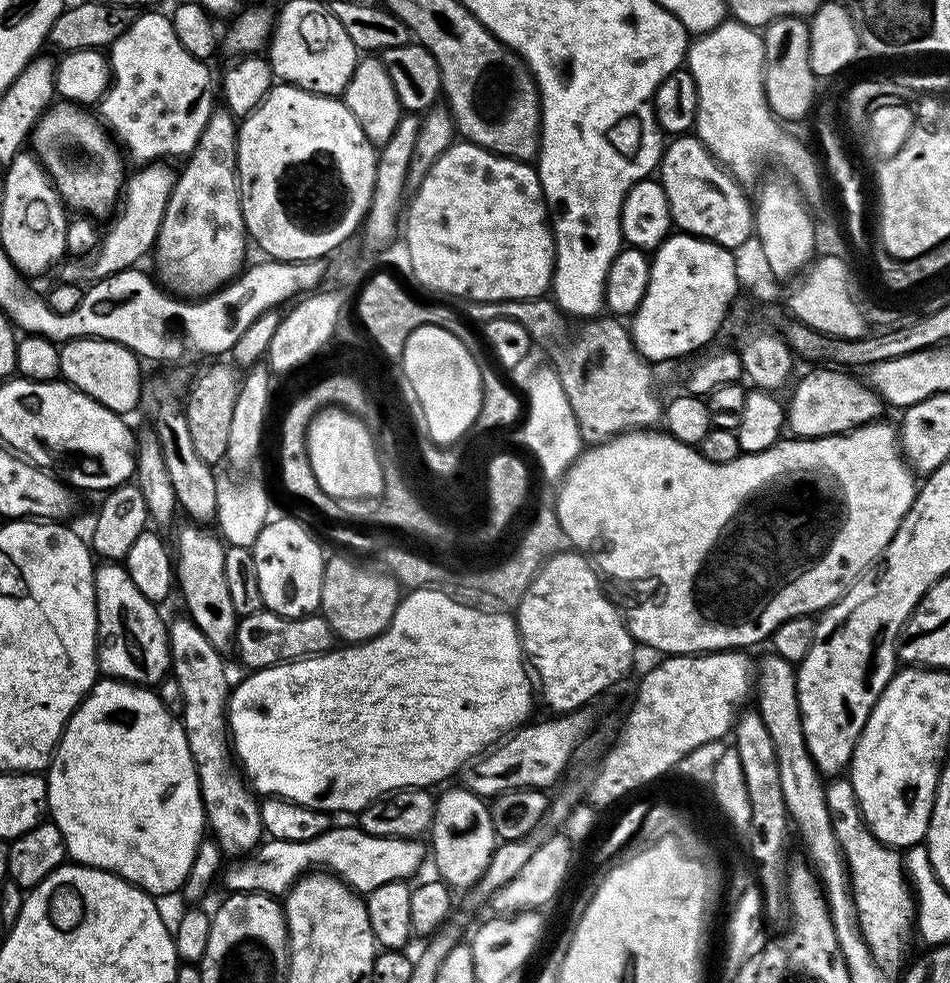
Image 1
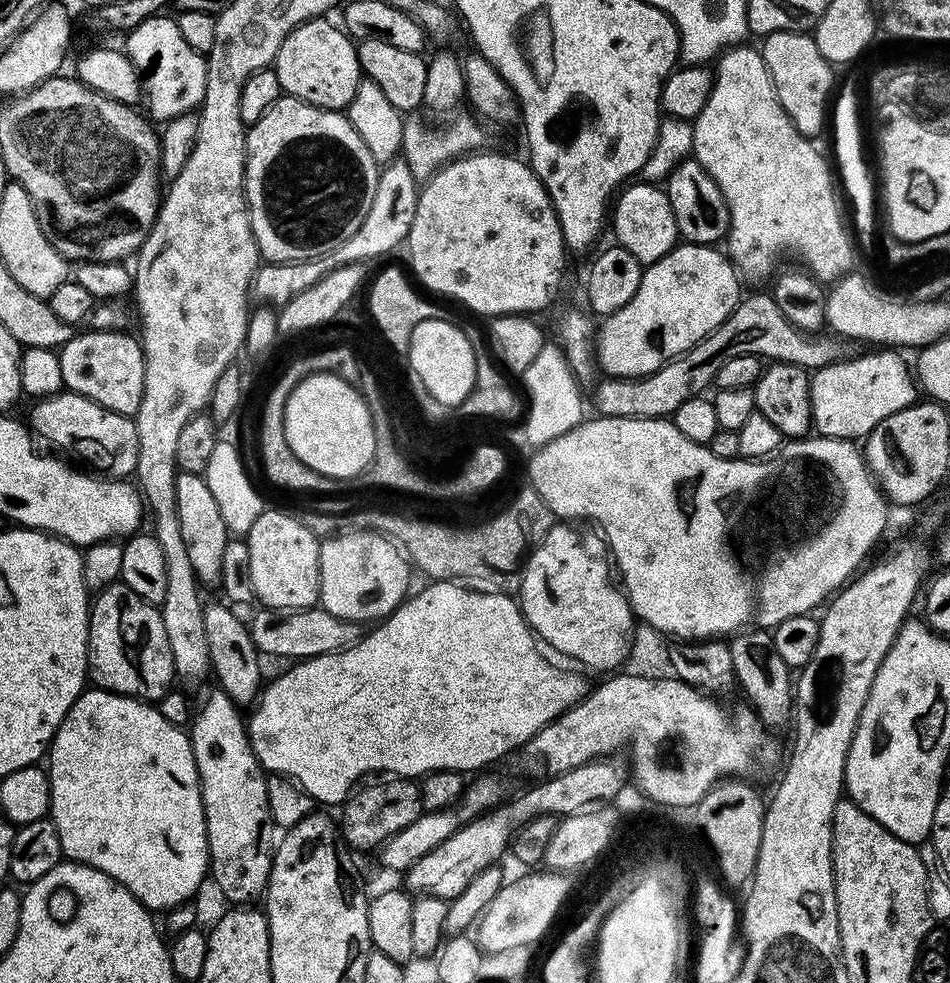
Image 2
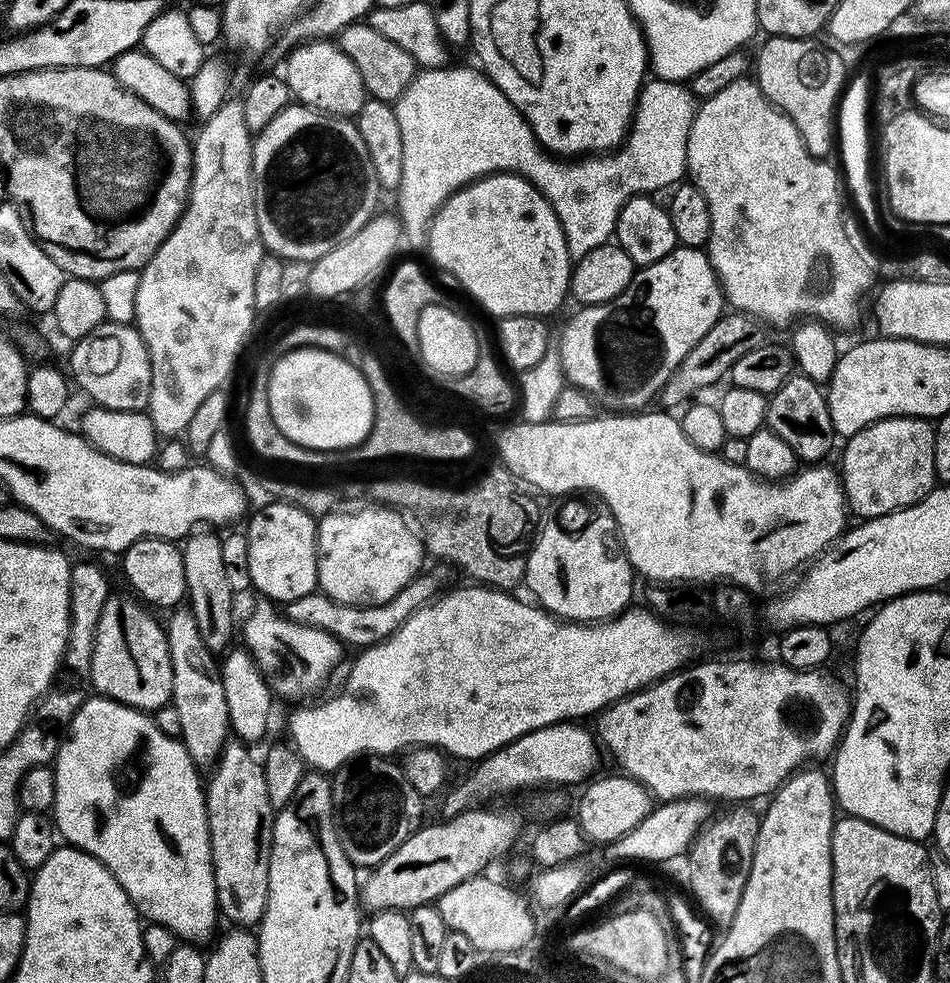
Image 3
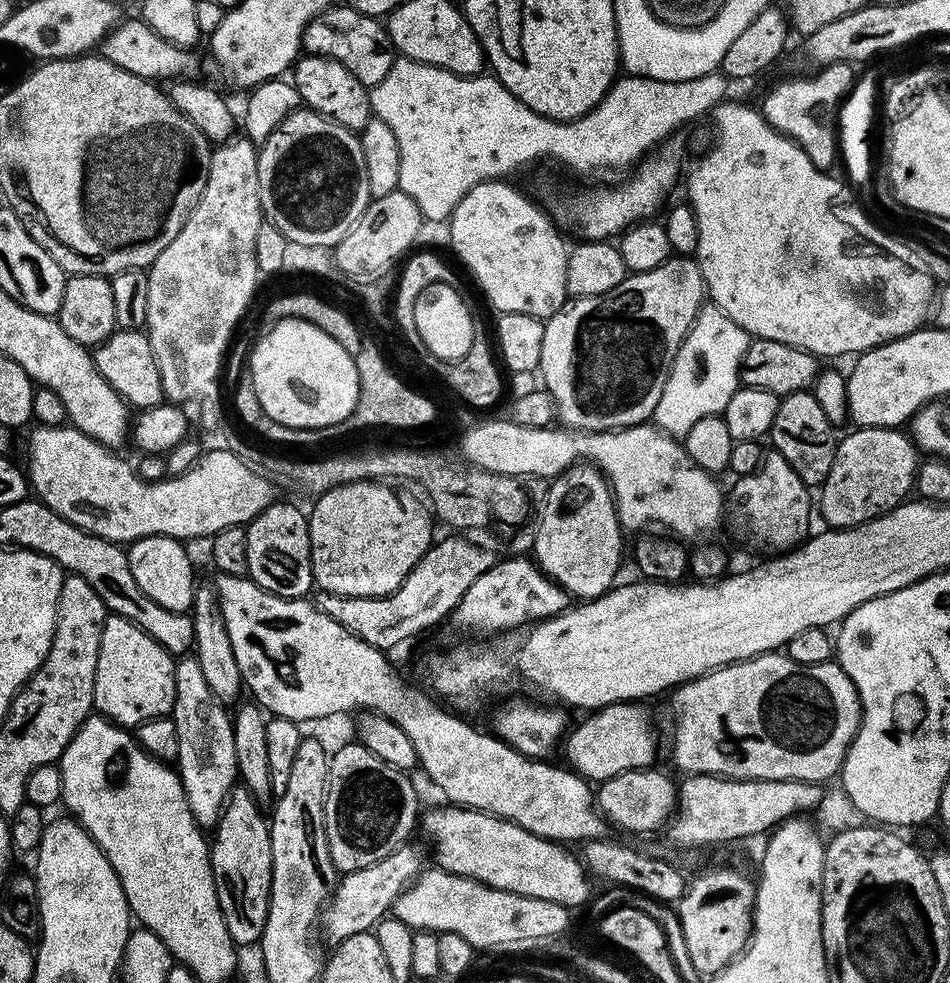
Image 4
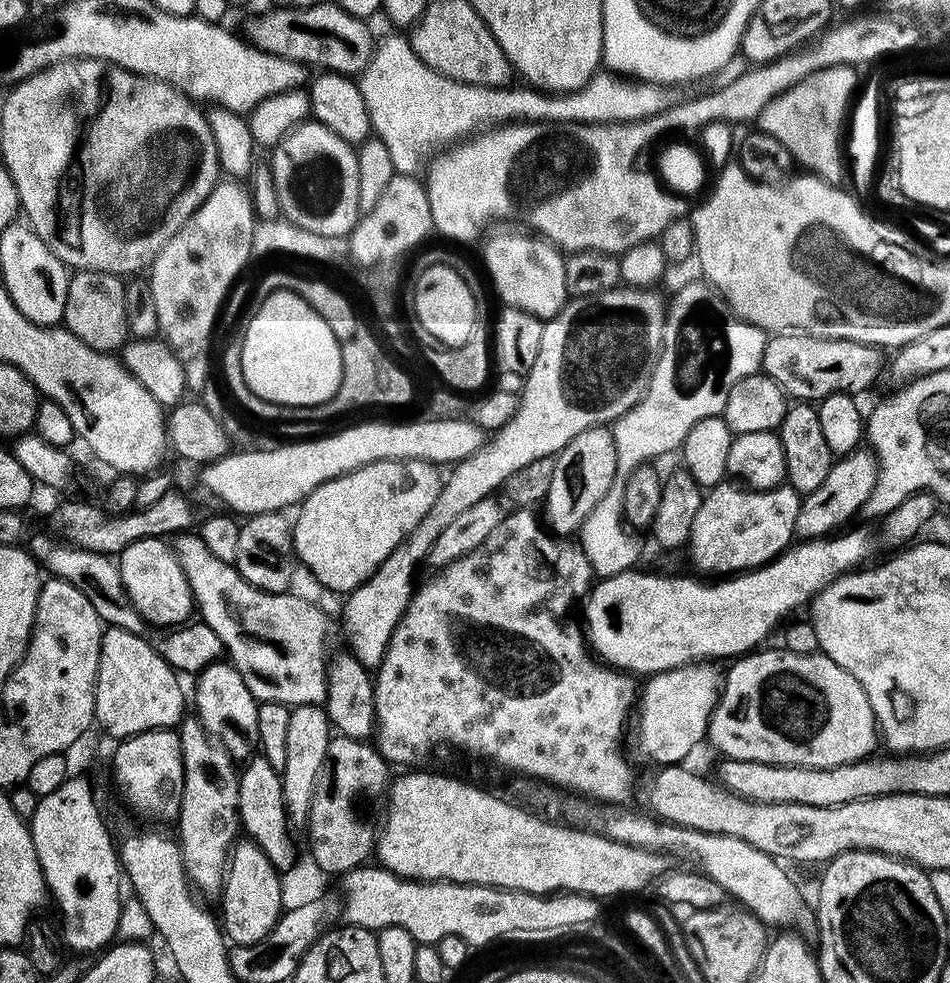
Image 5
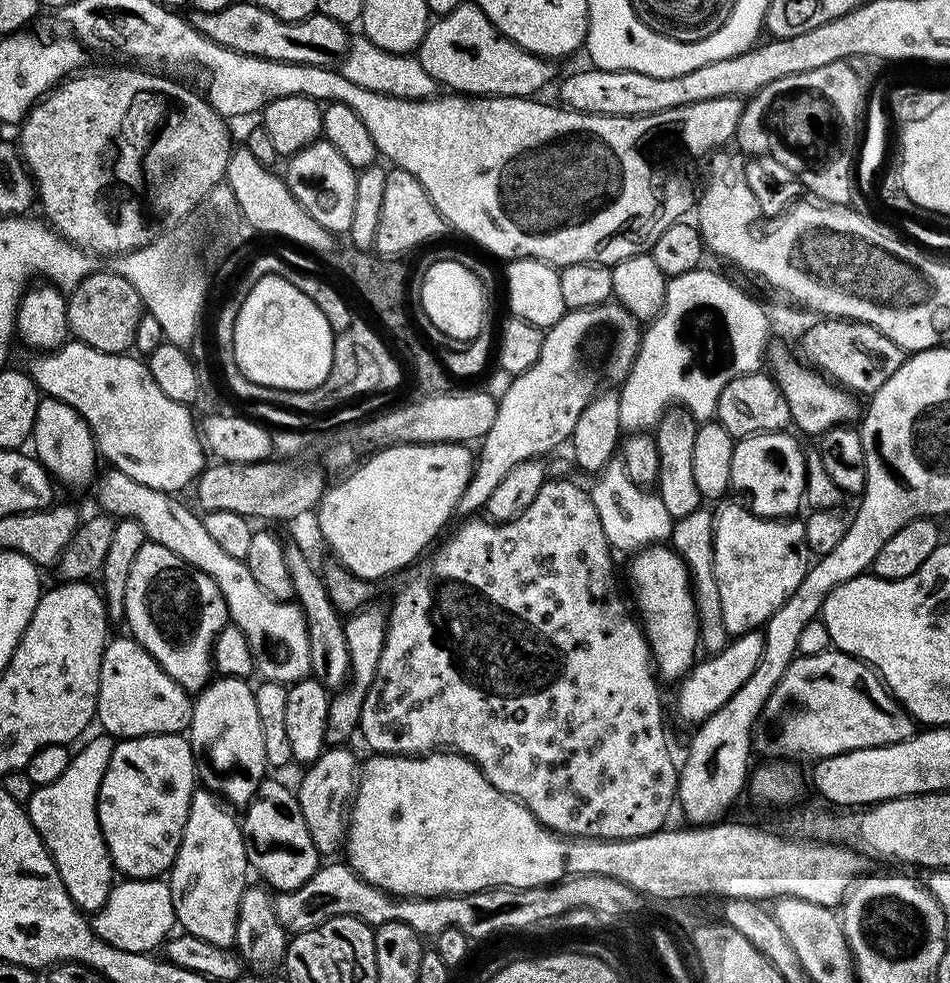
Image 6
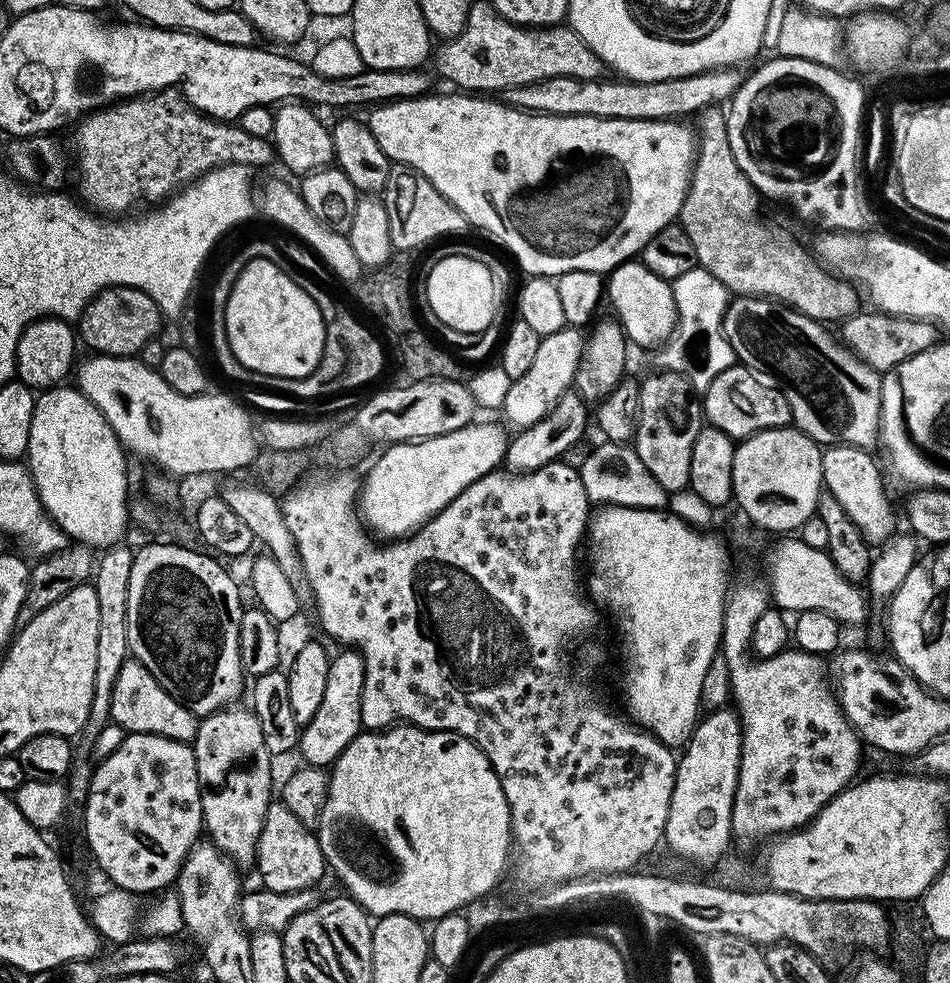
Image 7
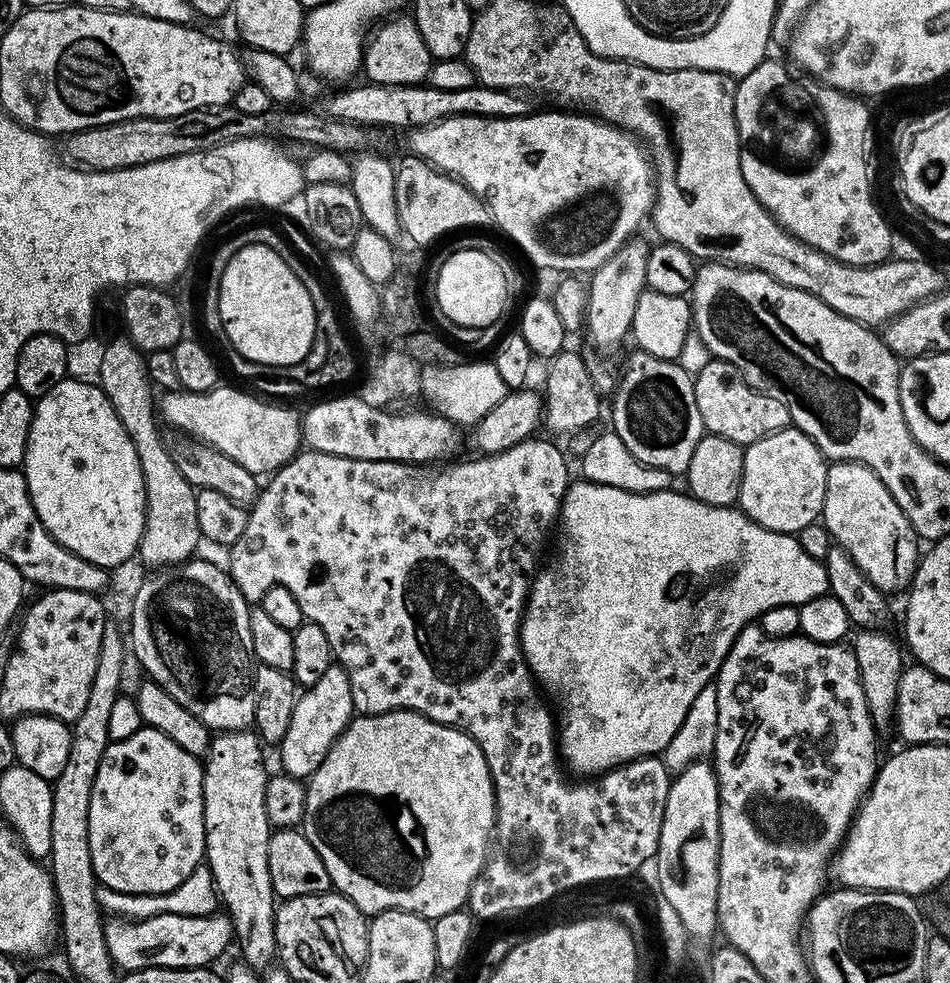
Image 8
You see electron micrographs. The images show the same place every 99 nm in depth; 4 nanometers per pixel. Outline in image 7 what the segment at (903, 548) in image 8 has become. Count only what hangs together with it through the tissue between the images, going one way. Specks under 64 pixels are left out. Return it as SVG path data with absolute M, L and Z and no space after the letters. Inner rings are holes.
M849 444L825 447L822 452L822 474L827 495L838 498L842 510L846 510L850 522L858 526L869 545L880 546L891 540L897 531L896 516L884 493L884 480L872 454L867 448L855 448Z

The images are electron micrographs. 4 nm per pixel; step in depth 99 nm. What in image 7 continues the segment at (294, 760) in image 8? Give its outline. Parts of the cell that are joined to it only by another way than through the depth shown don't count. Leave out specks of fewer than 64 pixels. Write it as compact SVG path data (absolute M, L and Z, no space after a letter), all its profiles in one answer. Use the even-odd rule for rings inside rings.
M340 650L340 653L335 653L330 662L330 678L326 678L326 694L318 706L318 714L314 714L314 718L310 718L310 722L303 725L300 730L298 756L304 759L301 761L305 765L327 769L336 763L336 758L342 754L342 750L346 750L346 746L350 746L350 742L354 742L354 738L360 735L362 731L360 719L362 718L363 685L364 663L362 662L360 653L355 650Z

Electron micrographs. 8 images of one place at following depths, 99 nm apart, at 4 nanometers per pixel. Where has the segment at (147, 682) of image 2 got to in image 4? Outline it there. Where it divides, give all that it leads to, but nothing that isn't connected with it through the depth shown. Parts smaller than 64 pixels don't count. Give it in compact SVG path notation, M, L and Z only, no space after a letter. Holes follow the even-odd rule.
M109 615L104 622L102 642L98 646L98 670L94 674L94 708L113 724L129 730L147 720L172 715L176 660L150 634L138 630L134 622Z

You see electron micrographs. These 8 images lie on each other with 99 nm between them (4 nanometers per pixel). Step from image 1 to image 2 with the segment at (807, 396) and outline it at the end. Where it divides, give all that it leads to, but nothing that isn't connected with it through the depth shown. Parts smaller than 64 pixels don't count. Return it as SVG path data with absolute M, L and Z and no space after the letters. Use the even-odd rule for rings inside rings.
M868 350L865 356L856 356L839 360L825 368L817 368L811 373L810 402L812 403L812 426L821 437L829 440L859 441L867 438L886 418L906 410L918 400L918 384L913 369L903 360L896 350Z

